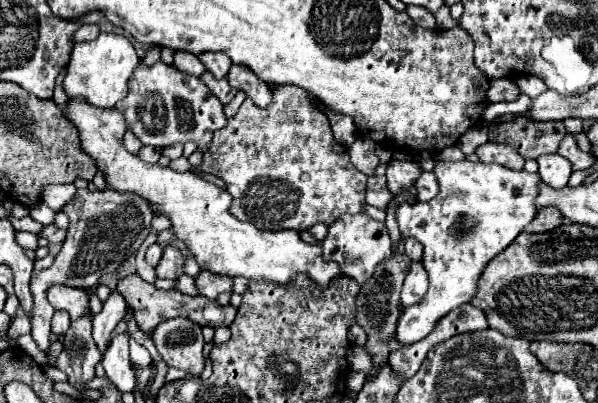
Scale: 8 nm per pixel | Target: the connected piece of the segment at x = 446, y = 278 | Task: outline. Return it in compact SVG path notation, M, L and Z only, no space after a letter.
M470 160L436 162L434 174L440 186L438 196L428 202L416 202L414 206L400 204L396 210L402 236L412 236L424 246L422 264L430 276L424 302L406 308L398 320L396 334L402 344L414 344L426 338L442 316L468 304L476 296L478 278L486 264L500 254L538 212L534 206L540 182L538 174Z

